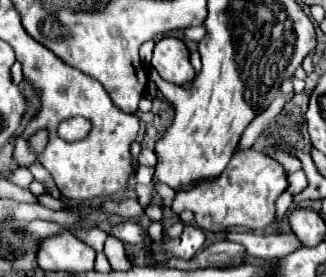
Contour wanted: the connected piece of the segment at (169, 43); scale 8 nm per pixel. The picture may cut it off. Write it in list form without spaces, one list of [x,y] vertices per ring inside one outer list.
[[[163,37],[155,45],[151,65],[157,69],[161,79],[173,85],[183,85],[193,79],[193,65],[189,63],[189,51],[185,43],[175,37]]]

